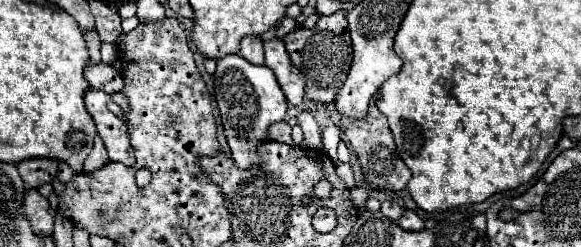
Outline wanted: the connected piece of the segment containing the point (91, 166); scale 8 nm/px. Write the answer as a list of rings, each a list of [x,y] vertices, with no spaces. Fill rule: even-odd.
[[[97,136],[93,150],[91,150],[91,154],[87,156],[87,160],[85,160],[85,172],[93,172],[93,170],[101,168],[105,162],[107,162],[107,152],[105,152],[103,140]]]

